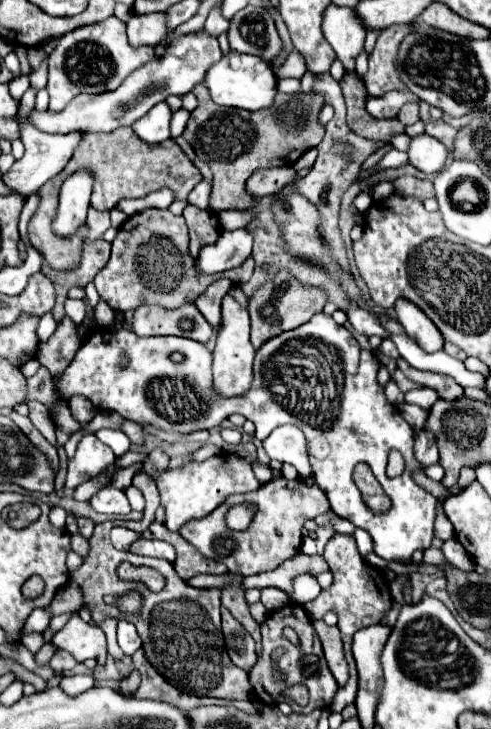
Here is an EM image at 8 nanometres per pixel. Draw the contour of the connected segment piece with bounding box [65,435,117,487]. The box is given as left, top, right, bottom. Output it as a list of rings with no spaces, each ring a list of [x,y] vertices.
[[[83,435],[77,443],[77,451],[71,459],[67,459],[67,479],[65,487],[77,487],[91,477],[97,477],[107,465],[115,463],[113,451],[101,443],[95,435]]]

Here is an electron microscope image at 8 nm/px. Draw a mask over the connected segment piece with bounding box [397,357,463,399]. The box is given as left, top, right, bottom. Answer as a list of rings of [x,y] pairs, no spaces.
[[[397,359],[397,367],[405,373],[405,377],[409,377],[411,381],[423,385],[423,387],[431,387],[437,389],[441,399],[459,399],[463,397],[463,387],[455,383],[453,377],[449,375],[439,375],[439,373],[431,373],[431,371],[419,371],[413,369],[405,359]]]

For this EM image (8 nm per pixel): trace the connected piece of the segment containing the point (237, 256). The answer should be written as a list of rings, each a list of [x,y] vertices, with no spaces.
[[[247,229],[223,231],[217,243],[205,245],[197,257],[197,269],[203,273],[221,273],[239,267],[253,247],[253,233]]]

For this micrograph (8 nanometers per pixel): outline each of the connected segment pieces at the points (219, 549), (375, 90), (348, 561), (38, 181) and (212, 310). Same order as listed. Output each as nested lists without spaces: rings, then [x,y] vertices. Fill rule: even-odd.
[[[277,477],[277,479],[271,479],[269,483],[261,485],[257,491],[227,497],[225,503],[221,503],[213,513],[209,513],[203,519],[185,523],[179,529],[179,533],[193,547],[197,547],[207,559],[225,563],[229,571],[241,573],[247,577],[247,575],[271,571],[271,569],[279,567],[285,559],[297,555],[299,547],[301,547],[303,523],[307,519],[315,519],[317,515],[323,515],[327,511],[329,511],[329,501],[325,495],[321,495],[321,489],[315,483],[307,485],[303,479],[289,481],[285,477]],[[243,501],[257,503],[259,511],[247,531],[241,531],[241,533],[231,531],[225,525],[225,513],[229,507],[243,503]],[[277,529],[281,529],[281,535],[277,533]]]
[[[393,25],[379,33],[377,45],[373,53],[369,55],[369,71],[365,75],[367,93],[373,97],[381,97],[387,91],[405,91],[405,85],[397,81],[397,65],[395,55],[399,49],[399,43],[403,41],[405,33],[411,33],[413,29],[407,25]]]
[[[339,533],[333,535],[331,541],[327,543],[327,547],[325,547],[323,557],[325,557],[329,569],[333,571],[333,583],[331,583],[329,589],[321,591],[321,595],[315,601],[305,603],[305,611],[309,613],[311,619],[321,619],[329,609],[337,611],[337,615],[339,615],[337,627],[339,627],[341,637],[343,637],[345,659],[349,663],[349,681],[345,683],[345,687],[341,687],[335,693],[329,709],[331,711],[341,711],[345,705],[351,705],[355,701],[355,693],[357,693],[357,669],[355,669],[355,661],[353,661],[353,655],[351,655],[353,635],[355,635],[355,631],[359,631],[363,627],[377,625],[383,619],[383,615],[391,609],[393,599],[391,599],[391,591],[389,591],[389,581],[385,581],[385,571],[369,565],[361,557],[353,535],[339,535]]]
[[[30,87],[25,91],[25,95],[21,97],[21,109],[19,109],[18,125],[21,127],[21,141],[25,145],[25,155],[13,163],[13,167],[3,175],[3,183],[11,189],[11,193],[21,195],[21,197],[29,197],[31,193],[35,193],[41,185],[45,185],[51,177],[55,177],[57,173],[61,173],[61,169],[67,165],[69,157],[73,155],[73,149],[77,147],[77,141],[81,141],[83,133],[69,133],[69,135],[49,135],[49,133],[41,133],[37,129],[33,129],[28,121],[29,111],[35,105],[37,89]]]
[[[219,279],[215,283],[209,285],[209,289],[205,289],[205,293],[201,293],[201,297],[197,297],[195,305],[201,311],[201,315],[209,321],[211,327],[219,327],[221,323],[221,299],[223,295],[229,293],[233,281],[231,279]]]

